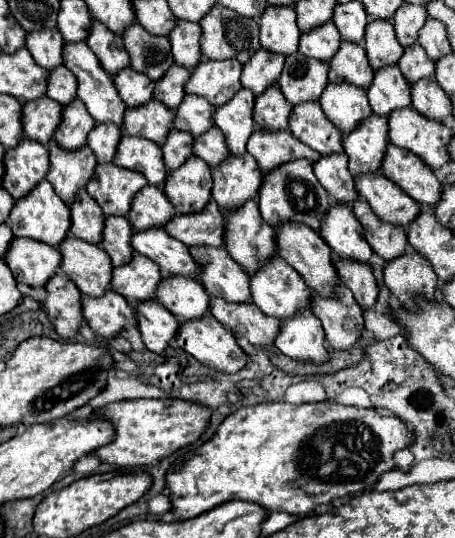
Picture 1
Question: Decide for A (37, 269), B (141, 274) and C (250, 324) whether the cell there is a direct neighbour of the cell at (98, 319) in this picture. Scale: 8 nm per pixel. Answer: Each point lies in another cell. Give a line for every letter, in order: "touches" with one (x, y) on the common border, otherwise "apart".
A: apart
B: touches (120, 295)
C: apart

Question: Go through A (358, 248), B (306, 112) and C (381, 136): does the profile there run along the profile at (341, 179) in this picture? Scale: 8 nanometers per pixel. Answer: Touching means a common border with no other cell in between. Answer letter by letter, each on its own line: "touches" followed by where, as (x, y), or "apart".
A: touches (343, 204)
B: touches (332, 153)
C: touches (348, 165)

